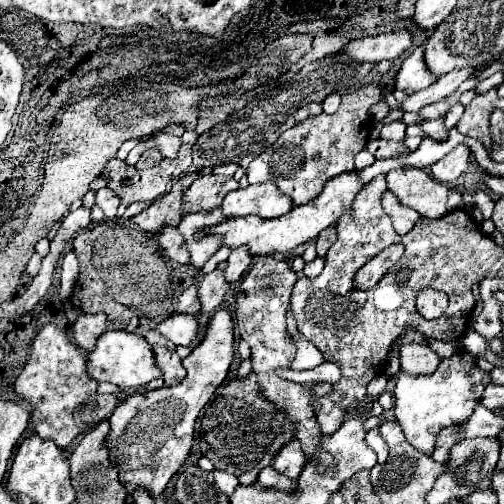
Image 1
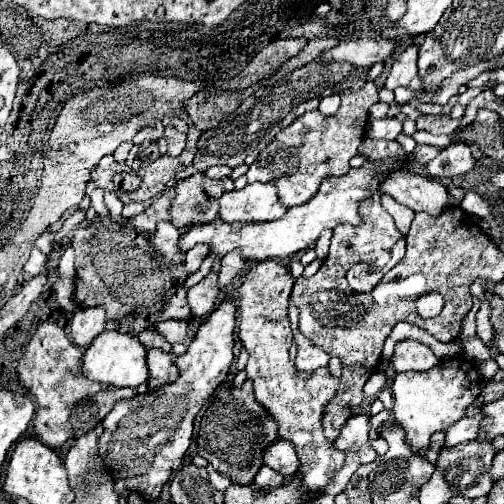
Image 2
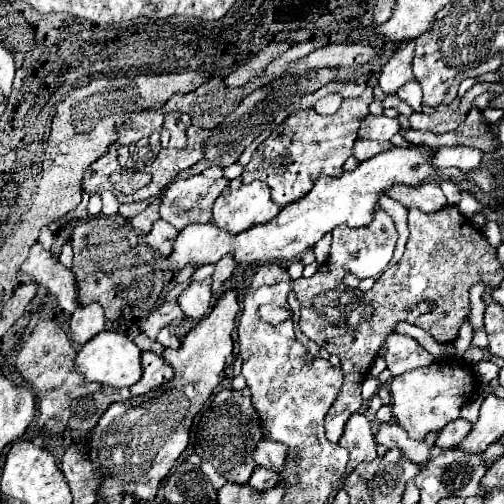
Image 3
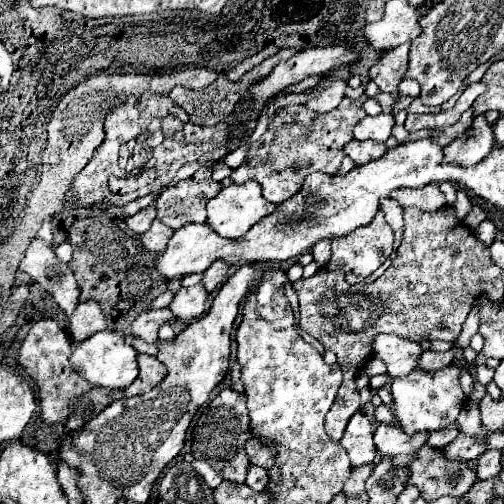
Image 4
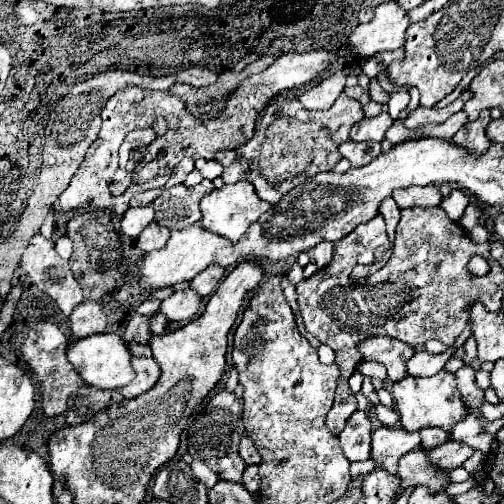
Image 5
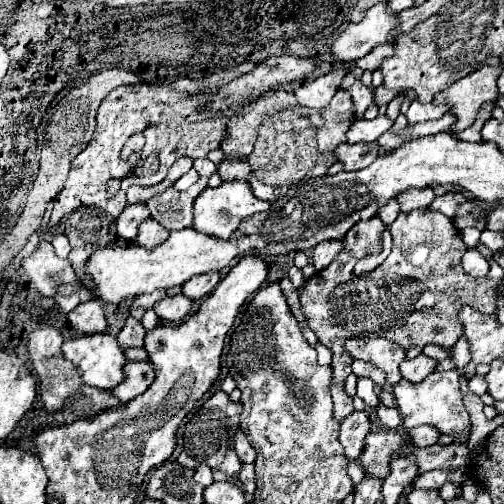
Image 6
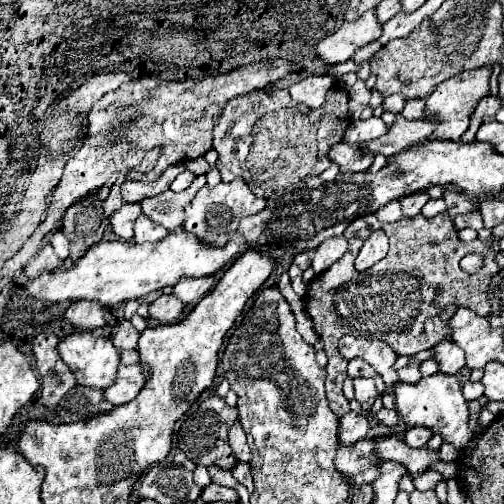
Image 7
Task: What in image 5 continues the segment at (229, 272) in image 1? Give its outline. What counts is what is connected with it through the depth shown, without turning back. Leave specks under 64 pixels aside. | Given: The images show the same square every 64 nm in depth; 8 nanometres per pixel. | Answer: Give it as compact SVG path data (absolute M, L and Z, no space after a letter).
M210 266L206 268L204 272L200 272L192 282L190 282L190 288L198 294L198 296L210 296L216 286L222 282L222 276L224 276L224 270L220 266Z

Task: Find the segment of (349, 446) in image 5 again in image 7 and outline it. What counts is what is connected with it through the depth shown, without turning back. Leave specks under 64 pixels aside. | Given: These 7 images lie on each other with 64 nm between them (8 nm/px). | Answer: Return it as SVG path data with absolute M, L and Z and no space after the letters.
M348 412L340 418L340 430L338 430L338 438L344 444L354 444L356 440L364 438L368 432L368 420L364 414L354 414Z

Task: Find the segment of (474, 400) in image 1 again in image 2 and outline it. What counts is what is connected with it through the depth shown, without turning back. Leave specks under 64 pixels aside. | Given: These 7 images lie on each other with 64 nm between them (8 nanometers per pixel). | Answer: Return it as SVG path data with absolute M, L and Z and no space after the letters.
M454 358L440 362L436 368L426 372L402 372L396 374L392 382L394 394L394 416L398 424L404 428L408 442L414 448L424 448L430 442L434 432L446 430L448 424L454 424L466 414L466 406L470 406L480 394L480 374L478 370L462 358Z

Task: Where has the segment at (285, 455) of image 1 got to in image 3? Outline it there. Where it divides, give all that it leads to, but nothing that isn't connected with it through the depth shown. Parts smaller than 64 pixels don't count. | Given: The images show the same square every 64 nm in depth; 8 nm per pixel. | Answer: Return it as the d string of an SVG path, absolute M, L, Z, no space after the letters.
M262 440L256 444L252 458L258 466L278 472L280 468L284 468L284 444L276 444L274 440Z

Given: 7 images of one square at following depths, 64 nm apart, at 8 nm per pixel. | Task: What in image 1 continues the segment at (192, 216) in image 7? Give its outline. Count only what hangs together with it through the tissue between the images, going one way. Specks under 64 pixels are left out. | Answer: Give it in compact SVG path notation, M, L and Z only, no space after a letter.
M264 182L230 192L220 208L226 218L242 218L254 214L272 220L288 214L292 210L292 202L278 190L274 182Z

